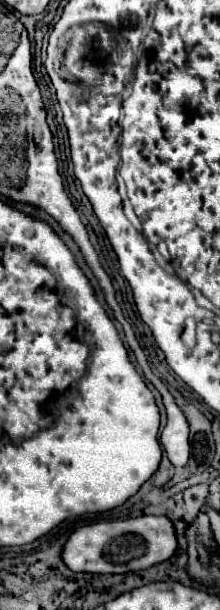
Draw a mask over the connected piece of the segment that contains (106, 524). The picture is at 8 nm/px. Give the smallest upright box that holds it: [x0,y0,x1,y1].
[62,515,176,573]

